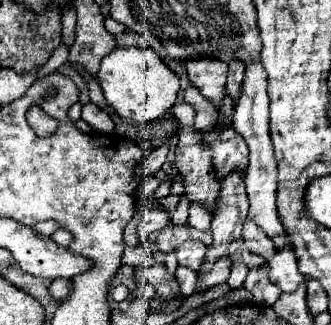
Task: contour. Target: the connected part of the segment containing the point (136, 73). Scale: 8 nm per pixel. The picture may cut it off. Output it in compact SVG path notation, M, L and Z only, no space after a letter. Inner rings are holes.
M142 46L114 48L110 54L106 54L98 70L98 82L106 102L118 112L118 116L138 124L146 124L164 116L180 90L178 76L160 60L152 48Z

